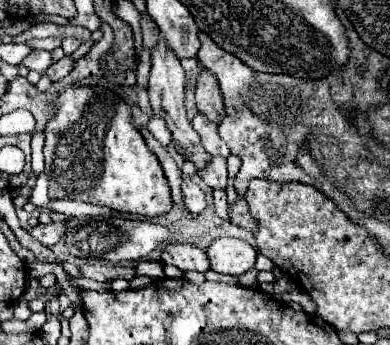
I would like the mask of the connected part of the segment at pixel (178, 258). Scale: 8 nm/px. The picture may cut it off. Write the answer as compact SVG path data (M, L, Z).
M167 244L161 252L161 260L165 264L173 264L179 270L195 270L195 272L207 272L209 270L209 258L207 252L193 244Z

